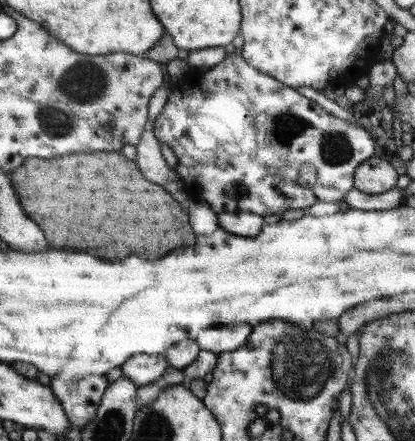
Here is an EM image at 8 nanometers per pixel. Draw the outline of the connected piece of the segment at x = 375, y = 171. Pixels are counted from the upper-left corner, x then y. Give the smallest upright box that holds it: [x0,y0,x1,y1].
[355,158,397,194]

